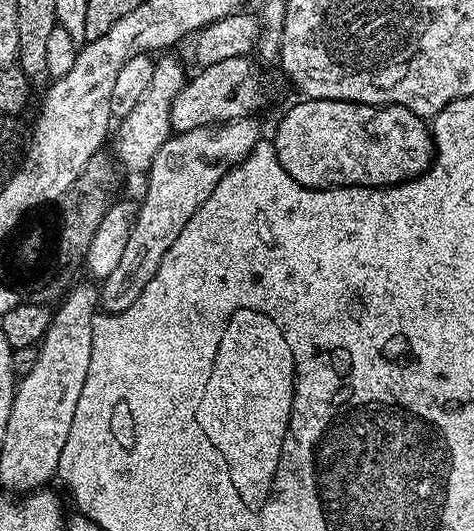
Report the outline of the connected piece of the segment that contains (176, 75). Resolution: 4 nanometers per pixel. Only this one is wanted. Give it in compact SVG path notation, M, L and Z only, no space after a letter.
M161 56L154 61L151 84L143 94L143 100L139 100L139 104L135 104L135 108L116 123L111 138L111 153L124 173L126 170L129 174L148 175L159 148L163 148L163 144L171 136L171 104L175 104L175 96L179 96L185 86L187 73L175 59L165 57L169 56Z

